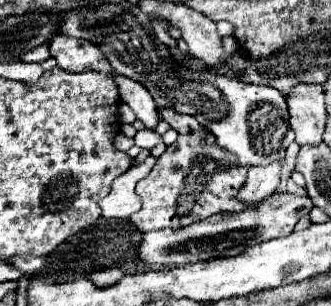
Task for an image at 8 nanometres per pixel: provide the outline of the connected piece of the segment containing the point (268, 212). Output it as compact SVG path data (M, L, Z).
M294 194L270 196L262 200L260 206L254 210L244 210L238 214L216 214L212 218L206 218L176 230L164 228L156 232L146 232L142 234L136 256L144 264L162 264L162 266L172 266L172 264L178 266L178 264L190 264L200 260L236 256L260 242L292 234L294 224L298 222L300 216L306 216L308 210L312 210L310 198L300 198Z

